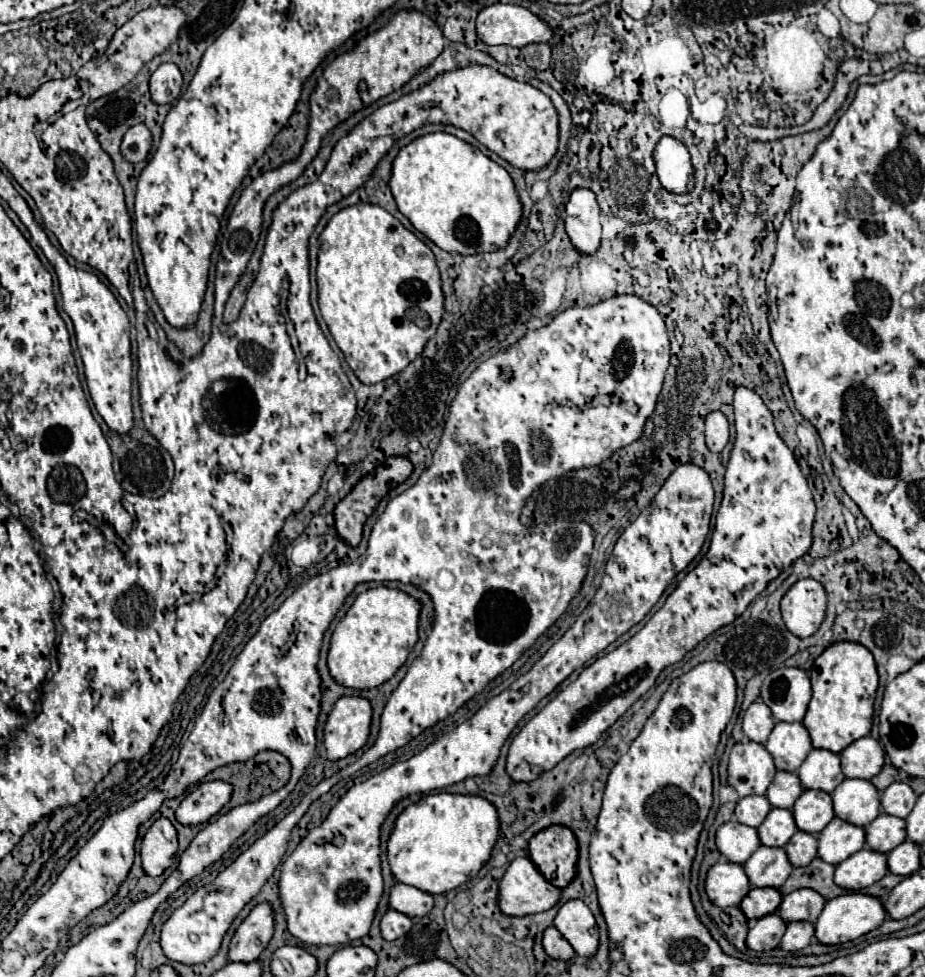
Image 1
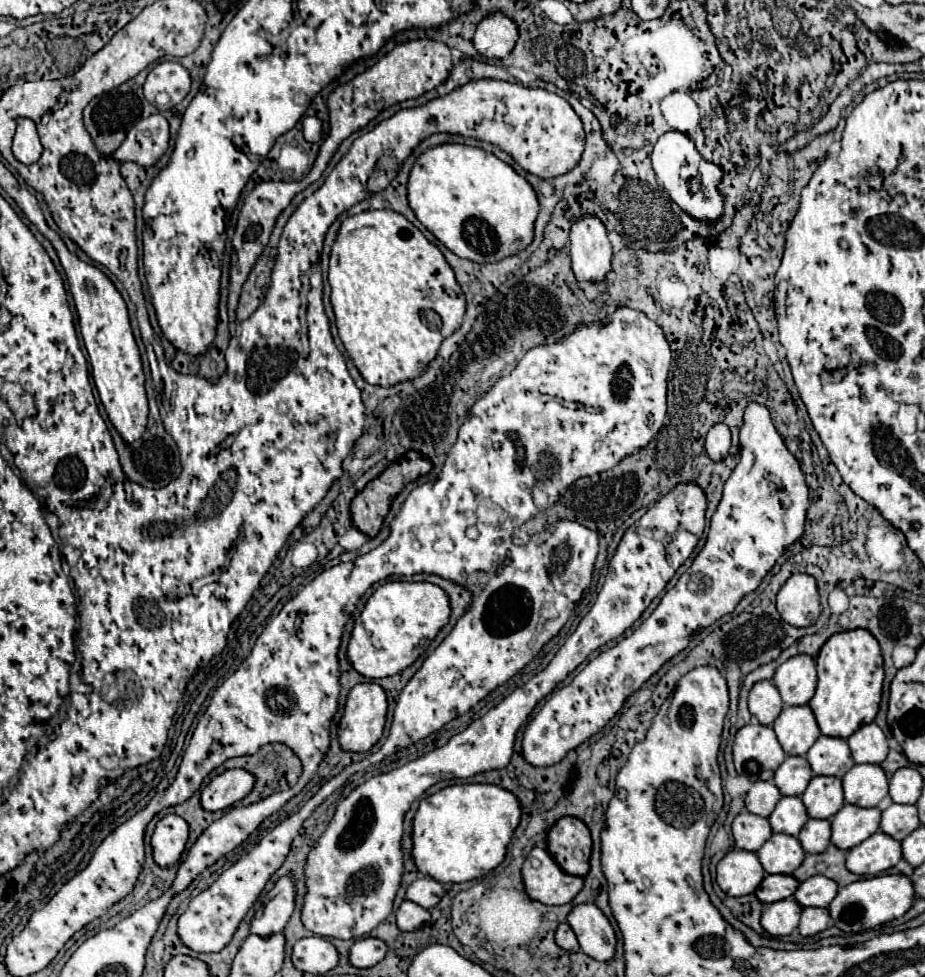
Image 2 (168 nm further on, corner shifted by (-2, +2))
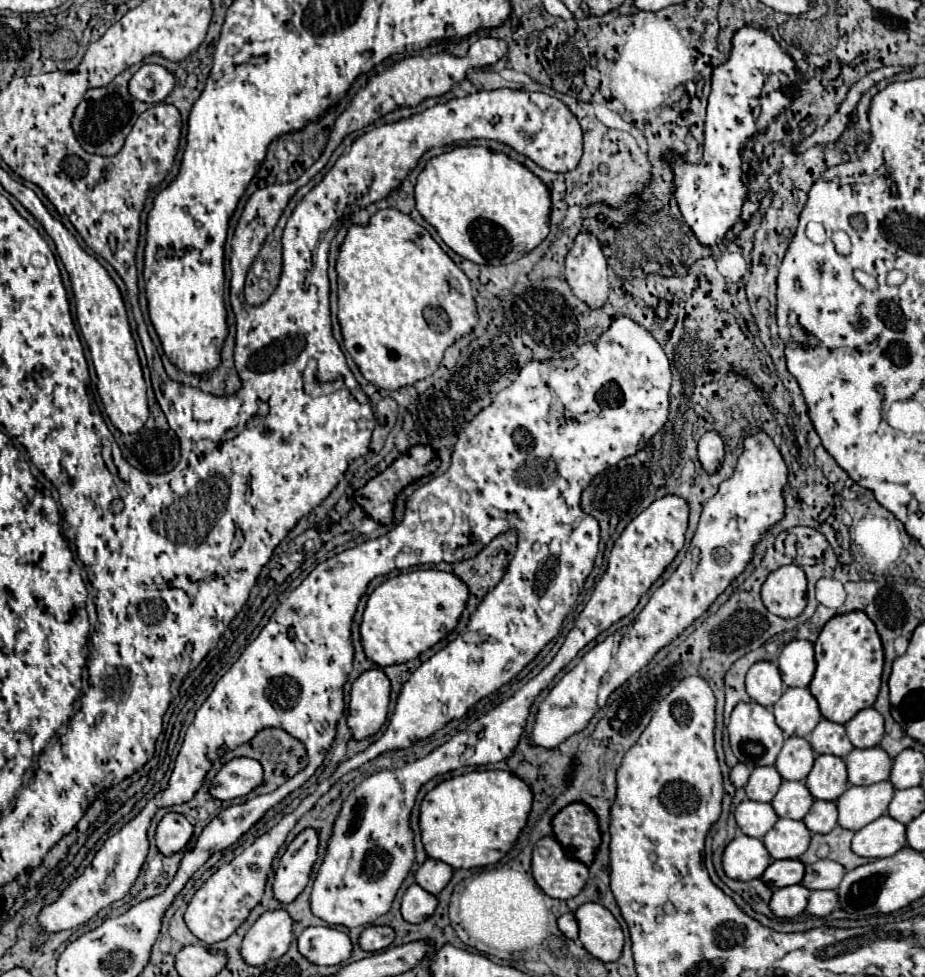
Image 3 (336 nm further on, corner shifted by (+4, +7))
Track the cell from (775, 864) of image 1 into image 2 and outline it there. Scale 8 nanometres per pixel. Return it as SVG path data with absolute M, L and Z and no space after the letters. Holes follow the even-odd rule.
M773 834L759 850L757 858L767 874L791 874L805 858L805 852L795 836Z

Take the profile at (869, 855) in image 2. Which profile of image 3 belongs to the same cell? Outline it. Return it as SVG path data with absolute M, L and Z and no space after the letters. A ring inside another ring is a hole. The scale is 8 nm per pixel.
M881 815L873 823L855 831L851 847L861 857L879 859L895 855L901 847L905 847L905 843L905 825L889 815Z

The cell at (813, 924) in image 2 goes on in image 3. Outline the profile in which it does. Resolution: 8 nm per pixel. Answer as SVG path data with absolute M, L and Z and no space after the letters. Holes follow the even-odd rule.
M829 889L829 891L813 891L811 897L809 897L809 905L807 905L807 911L811 915L817 915L817 917L827 917L835 907L837 907L837 891Z

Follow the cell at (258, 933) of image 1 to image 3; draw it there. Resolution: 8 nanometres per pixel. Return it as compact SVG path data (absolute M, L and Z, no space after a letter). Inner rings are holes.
M303 829L287 847L279 861L279 869L275 873L273 893L275 899L281 903L291 903L309 883L309 873L317 861L317 845L319 845L319 831L317 829Z

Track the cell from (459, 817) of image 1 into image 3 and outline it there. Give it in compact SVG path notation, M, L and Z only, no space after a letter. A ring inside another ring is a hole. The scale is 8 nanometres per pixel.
M471 771L451 777L429 791L421 803L419 823L425 851L453 869L493 865L513 849L527 825L531 805L531 787L509 771Z

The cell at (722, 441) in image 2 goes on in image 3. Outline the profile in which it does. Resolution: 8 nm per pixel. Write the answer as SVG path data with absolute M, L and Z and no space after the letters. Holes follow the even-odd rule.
M709 431L699 441L699 461L707 473L715 473L725 457L723 441L715 431Z

